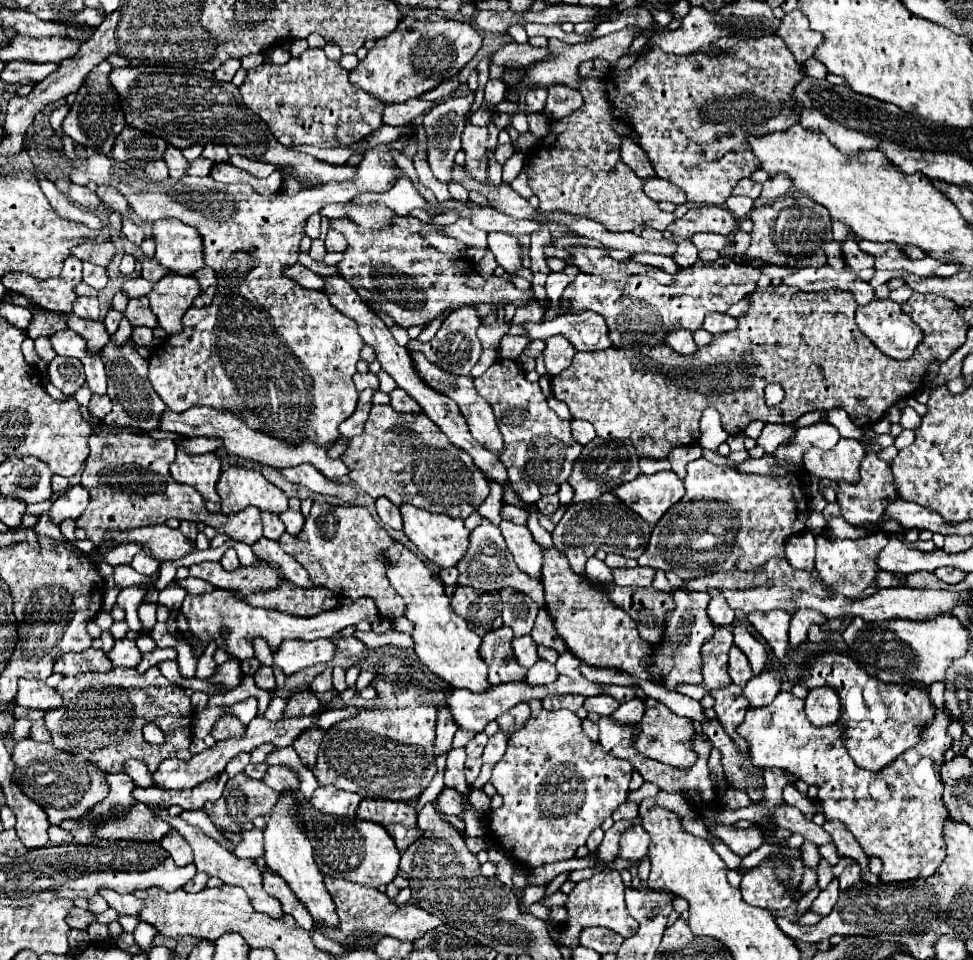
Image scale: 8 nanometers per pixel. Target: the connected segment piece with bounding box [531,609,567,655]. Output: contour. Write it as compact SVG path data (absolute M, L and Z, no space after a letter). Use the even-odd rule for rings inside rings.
M541 609L539 615L537 615L537 621L535 621L535 627L531 631L531 637L535 639L535 643L539 645L549 645L553 647L559 655L563 655L567 649L565 649L565 643L559 639L559 635L553 631L553 621L549 619L547 611Z

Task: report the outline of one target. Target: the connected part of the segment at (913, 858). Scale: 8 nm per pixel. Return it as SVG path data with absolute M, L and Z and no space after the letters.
M781 691L771 705L747 709L737 733L749 743L753 765L761 769L779 767L795 779L817 785L817 803L823 807L825 819L841 821L869 857L883 861L883 883L931 877L945 857L943 821L947 819L947 809L941 803L939 767L943 753L953 743L947 735L949 711L935 711L933 723L921 731L921 741L915 747L901 753L885 771L869 773L857 767L845 751L837 723L813 727L805 717L803 705L803 699Z

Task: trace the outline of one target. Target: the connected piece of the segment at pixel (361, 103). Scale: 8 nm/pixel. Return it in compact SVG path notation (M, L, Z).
M307 49L301 57L289 59L289 63L285 65L263 63L257 69L247 71L247 79L239 91L243 95L245 105L267 123L273 137L287 149L295 149L301 145L321 147L321 149L349 147L349 145L355 145L367 133L381 127L383 103L377 103L377 99L373 99L371 95L365 95L365 91L357 91L349 83L347 75L349 73L339 65L339 61L327 59L323 49Z

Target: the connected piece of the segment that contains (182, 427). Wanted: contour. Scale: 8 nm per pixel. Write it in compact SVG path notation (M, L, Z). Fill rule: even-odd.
M191 407L183 413L175 413L171 409L165 409L161 419L159 419L159 429L161 431L173 431L181 437L217 437L223 441L223 449L229 455L235 457L243 457L243 459L251 459L251 461L259 461L265 465L271 465L275 469L285 469L285 467L295 467L301 463L311 463L313 467L317 467L327 479L339 479L345 477L349 473L347 465L341 459L329 459L327 457L327 447L317 447L313 443L303 443L297 447L285 447L285 443L281 443L279 439L273 439L269 435L261 435L259 431L253 431L251 427L245 427L245 423L241 423L239 417L235 417L233 413L221 413L213 407Z

